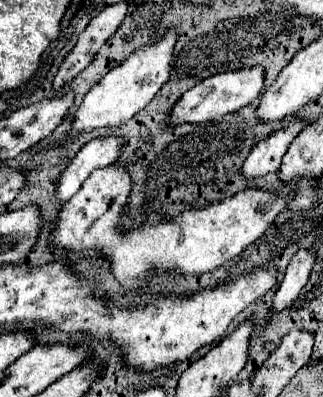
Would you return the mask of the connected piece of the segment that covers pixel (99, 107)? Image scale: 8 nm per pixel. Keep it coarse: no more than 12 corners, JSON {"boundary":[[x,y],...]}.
{"boundary":[[177,32],[137,48],[83,98],[73,134],[119,128],[169,82]]}

